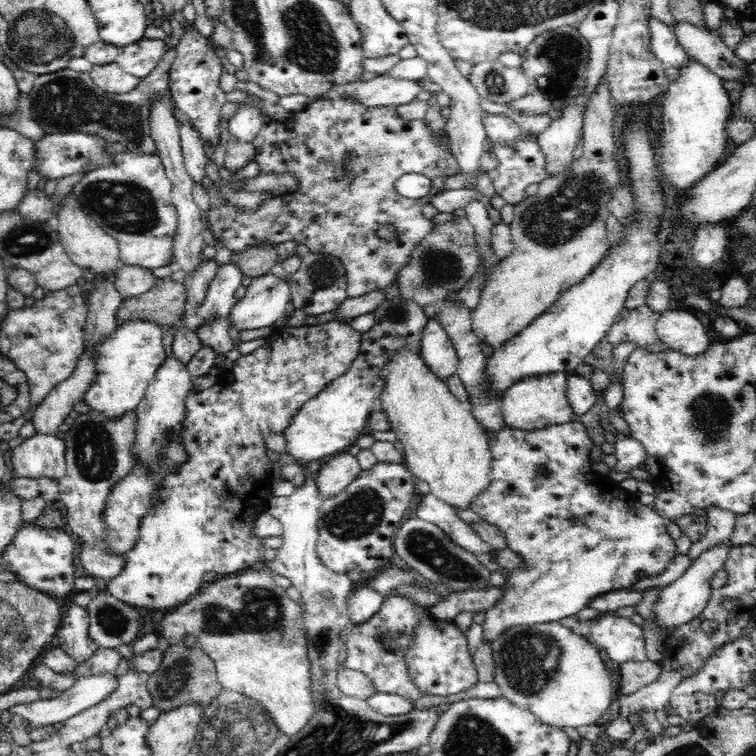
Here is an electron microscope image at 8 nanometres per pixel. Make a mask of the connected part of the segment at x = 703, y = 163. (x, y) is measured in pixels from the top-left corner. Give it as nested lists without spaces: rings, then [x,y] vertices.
[[[689,56],[688,64],[679,68],[679,77],[669,81],[664,90],[662,138],[660,138],[662,152],[658,155],[658,162],[666,182],[683,192],[713,172],[731,150],[724,126],[731,114],[732,102],[724,89],[724,81],[707,66]]]

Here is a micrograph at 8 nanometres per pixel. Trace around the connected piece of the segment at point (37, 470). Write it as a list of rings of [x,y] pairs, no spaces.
[[[34,434],[11,450],[13,460],[12,474],[22,478],[54,478],[60,480],[66,474],[66,445],[64,439],[50,434]]]

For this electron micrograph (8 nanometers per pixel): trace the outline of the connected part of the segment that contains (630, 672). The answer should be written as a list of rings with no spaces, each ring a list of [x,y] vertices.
[[[648,660],[643,662],[624,662],[620,665],[619,695],[634,694],[640,688],[652,684],[661,673],[658,663]]]

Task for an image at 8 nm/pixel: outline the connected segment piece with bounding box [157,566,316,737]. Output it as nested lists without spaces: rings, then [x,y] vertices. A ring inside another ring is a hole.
[[[253,567],[213,580],[178,610],[164,616],[157,634],[163,634],[170,646],[182,644],[191,635],[196,637],[204,652],[216,663],[217,677],[223,688],[256,700],[272,718],[278,731],[291,737],[304,729],[316,713],[310,689],[311,661],[303,629],[304,614],[302,606],[289,599],[286,590],[274,582],[268,567]]]

